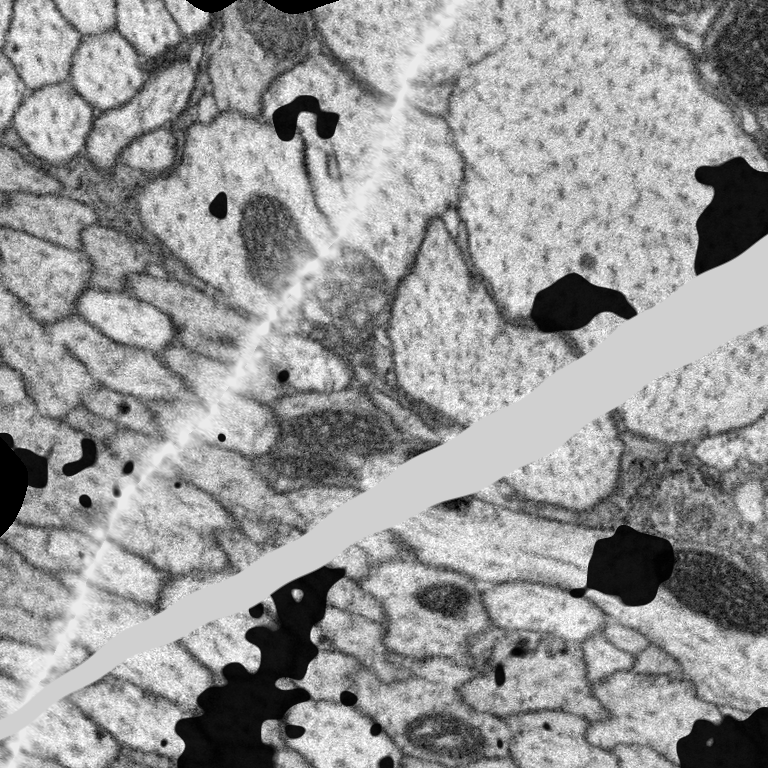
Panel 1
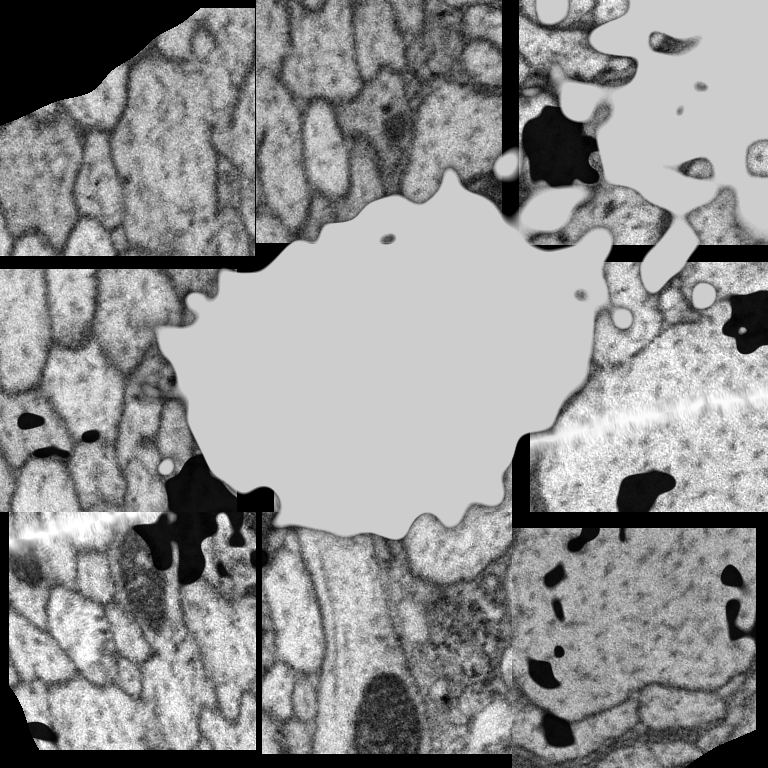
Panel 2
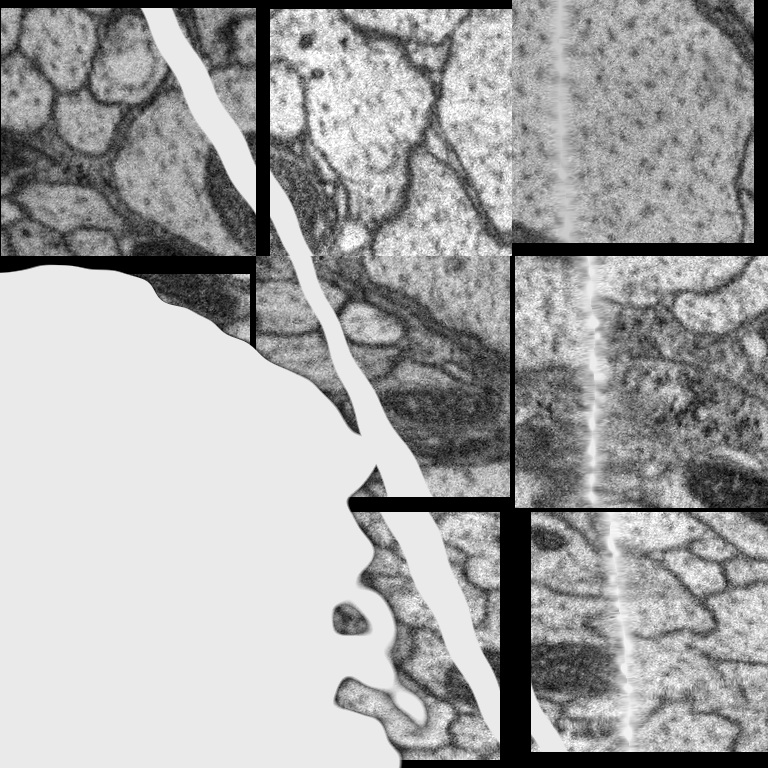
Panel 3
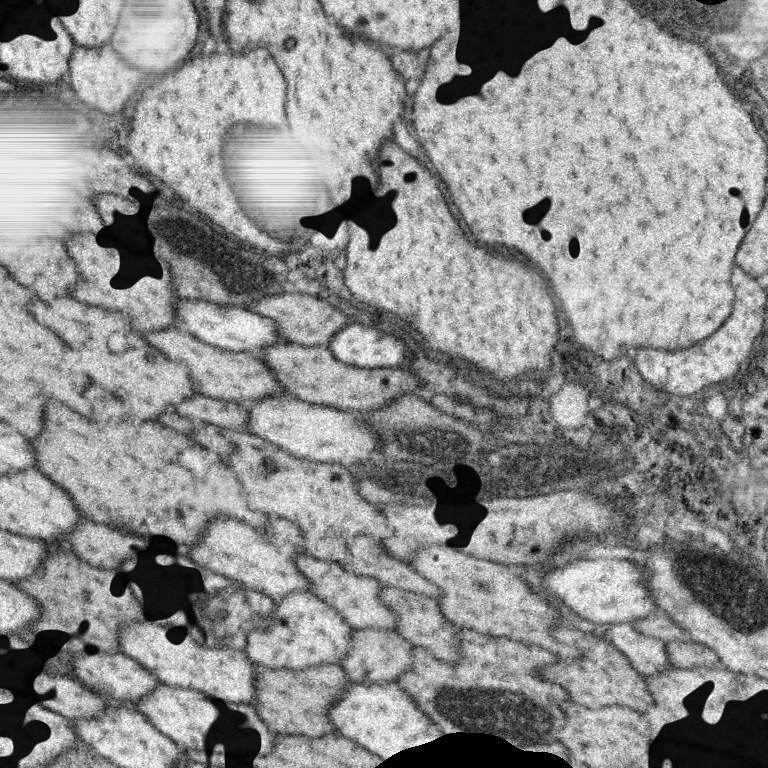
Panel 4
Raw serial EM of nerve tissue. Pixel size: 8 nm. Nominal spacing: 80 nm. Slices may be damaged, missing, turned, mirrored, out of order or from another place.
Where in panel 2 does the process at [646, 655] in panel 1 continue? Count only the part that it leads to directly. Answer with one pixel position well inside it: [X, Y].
[297, 738]

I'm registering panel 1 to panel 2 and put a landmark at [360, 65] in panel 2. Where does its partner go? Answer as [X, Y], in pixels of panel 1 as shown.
[82, 250]

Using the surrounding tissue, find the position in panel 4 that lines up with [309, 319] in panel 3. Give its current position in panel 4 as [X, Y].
[308, 331]

